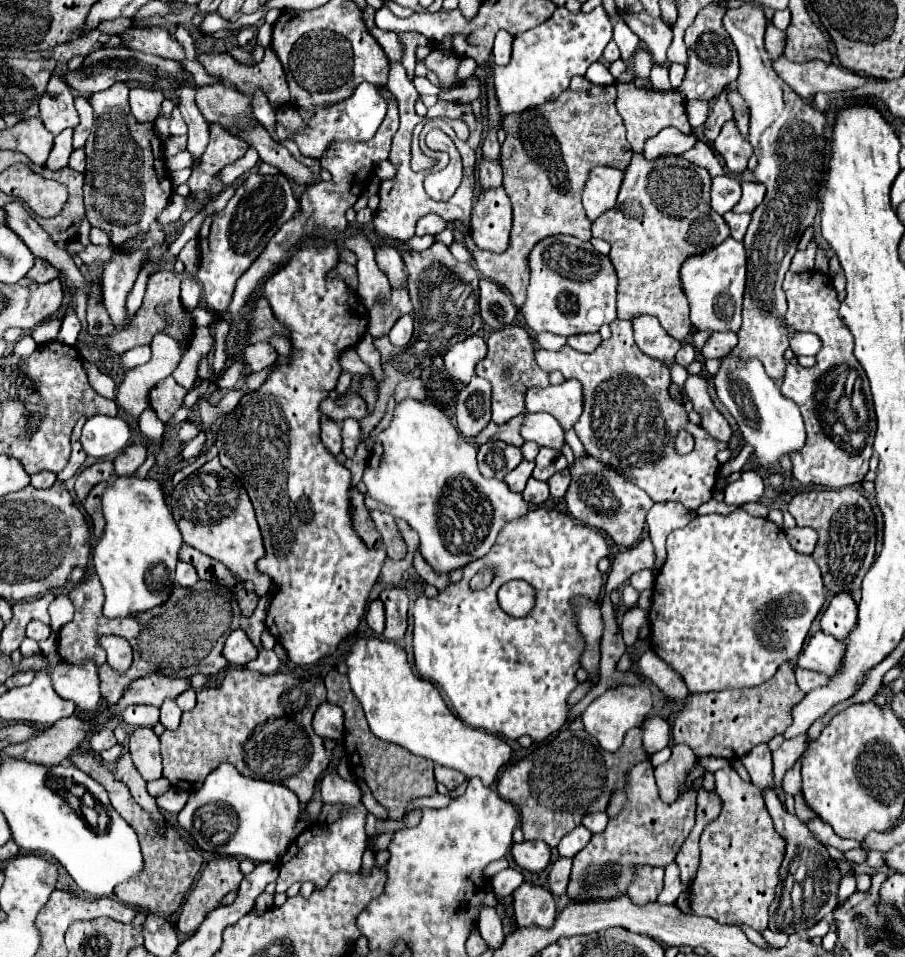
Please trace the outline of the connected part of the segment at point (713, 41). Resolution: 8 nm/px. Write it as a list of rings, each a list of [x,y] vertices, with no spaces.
[[[710,4],[698,12],[694,24],[686,30],[684,42],[688,46],[688,70],[682,80],[682,86],[678,88],[678,92],[686,100],[694,100],[694,98],[712,100],[714,96],[718,96],[722,92],[722,88],[736,82],[736,78],[740,74],[738,52],[736,52],[728,32],[722,26],[724,12],[726,10],[720,8],[720,4]]]

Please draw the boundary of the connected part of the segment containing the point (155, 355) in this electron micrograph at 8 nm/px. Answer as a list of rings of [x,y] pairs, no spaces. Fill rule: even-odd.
[[[160,332],[160,334],[154,336],[154,340],[152,340],[150,346],[152,346],[152,358],[150,358],[150,362],[144,364],[144,366],[132,368],[130,372],[126,372],[126,376],[124,376],[124,380],[122,380],[120,388],[118,388],[118,396],[116,396],[118,404],[120,404],[120,406],[124,408],[124,412],[128,412],[134,420],[138,420],[140,414],[142,414],[146,408],[150,408],[150,400],[148,400],[150,390],[152,390],[158,382],[162,382],[164,378],[168,378],[168,376],[176,370],[176,366],[180,364],[182,356],[184,356],[184,354],[188,352],[188,348],[190,348],[190,342],[180,342],[180,340],[172,338],[172,336],[168,336],[166,332]]]

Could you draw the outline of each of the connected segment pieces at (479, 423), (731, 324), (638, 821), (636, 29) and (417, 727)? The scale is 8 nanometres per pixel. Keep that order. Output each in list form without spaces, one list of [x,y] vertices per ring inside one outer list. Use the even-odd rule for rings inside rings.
[[[472,376],[470,384],[464,386],[456,402],[456,420],[460,434],[474,440],[490,422],[492,406],[492,384],[486,378]]]
[[[728,238],[710,252],[692,256],[684,262],[682,288],[690,302],[690,320],[696,330],[712,332],[738,332],[740,330],[740,312],[742,296],[746,284],[746,248],[742,242]]]
[[[650,762],[636,764],[628,776],[628,804],[624,806],[624,810],[616,818],[610,818],[606,830],[602,834],[594,834],[588,846],[574,856],[572,876],[568,884],[568,898],[574,902],[612,900],[626,894],[628,886],[634,882],[632,874],[636,874],[638,866],[648,864],[666,868],[668,864],[676,862],[676,854],[694,828],[698,796],[694,788],[682,792],[676,802],[666,804],[658,794],[654,768]]]
[[[618,12],[618,18],[622,18],[630,26],[630,30],[640,36],[640,40],[648,46],[656,64],[668,62],[666,52],[672,42],[672,30],[660,18],[652,18],[646,12],[640,12],[640,14]]]
[[[362,638],[350,648],[346,664],[352,692],[362,702],[372,734],[380,740],[396,742],[416,756],[454,768],[468,780],[478,776],[484,786],[496,782],[498,772],[510,762],[512,748],[502,738],[468,728],[468,724],[454,716],[438,688],[412,672],[406,664],[404,650],[394,642],[378,638],[368,638],[366,642]]]

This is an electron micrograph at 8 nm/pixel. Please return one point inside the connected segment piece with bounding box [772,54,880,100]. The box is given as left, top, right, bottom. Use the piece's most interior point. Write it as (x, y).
(805, 79)

